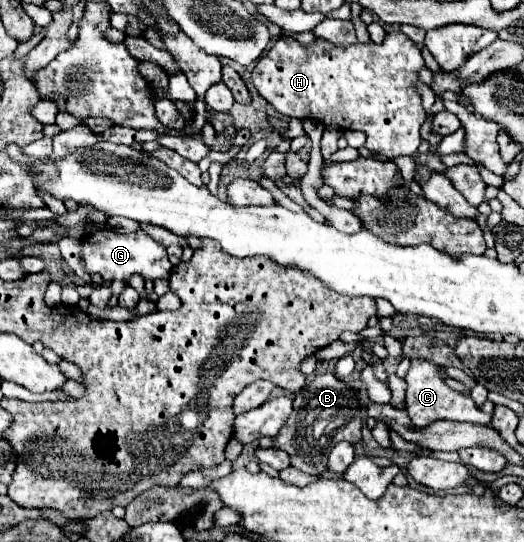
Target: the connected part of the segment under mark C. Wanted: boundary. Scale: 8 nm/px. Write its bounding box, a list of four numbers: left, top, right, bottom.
[405,360,492,426]

